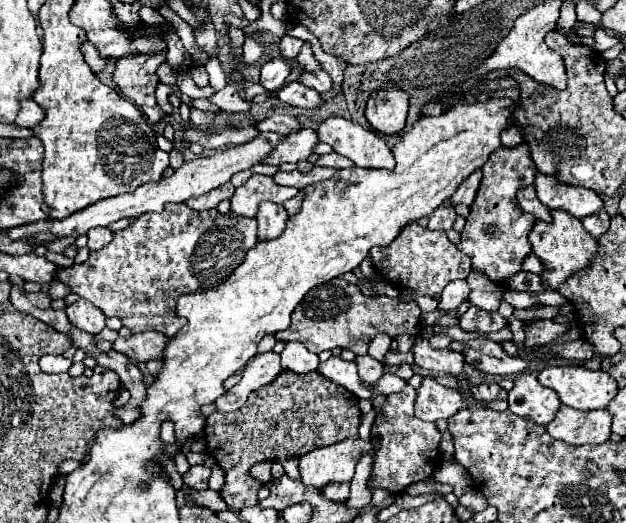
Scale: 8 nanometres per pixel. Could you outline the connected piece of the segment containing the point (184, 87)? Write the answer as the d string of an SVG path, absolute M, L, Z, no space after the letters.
M178 72L178 82L176 84L182 90L182 94L186 94L190 98L208 98L208 96L214 94L214 90L210 86L206 86L206 88L196 86L194 80L192 80L192 76L188 72Z

